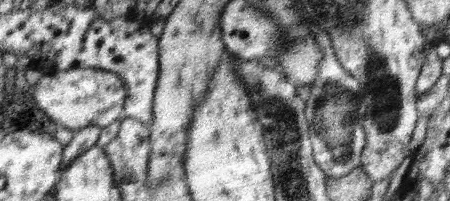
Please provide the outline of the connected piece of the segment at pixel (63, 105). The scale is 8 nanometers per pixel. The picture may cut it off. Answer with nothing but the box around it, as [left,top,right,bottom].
[33,68,125,132]

